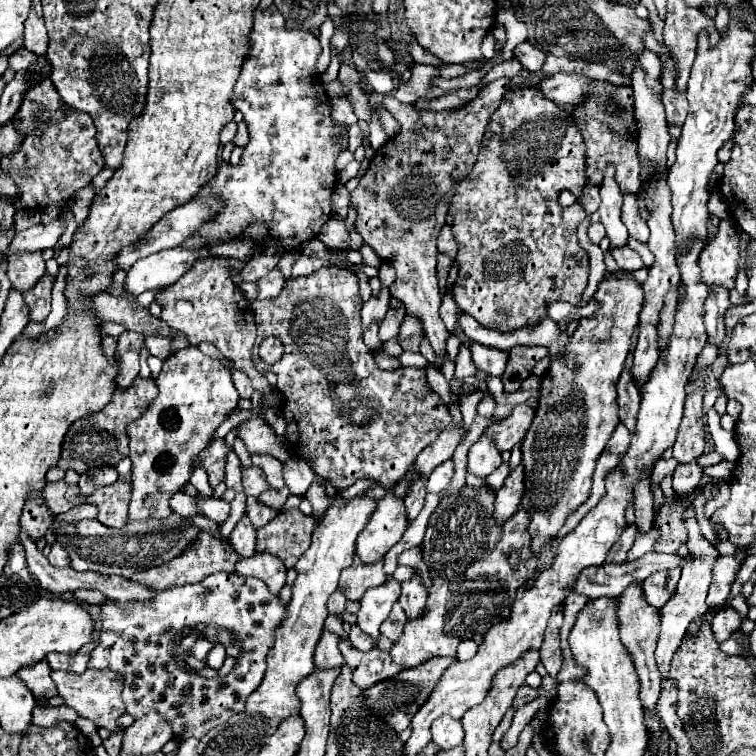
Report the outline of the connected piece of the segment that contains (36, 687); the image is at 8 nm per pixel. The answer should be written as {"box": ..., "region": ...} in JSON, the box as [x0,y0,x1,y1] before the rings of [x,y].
{"box":[18,659,58,697],"region":[[[46,659],[42,663],[36,663],[34,667],[24,667],[22,671],[18,671],[20,679],[28,685],[34,697],[54,697],[58,693],[50,673],[52,669]]]}

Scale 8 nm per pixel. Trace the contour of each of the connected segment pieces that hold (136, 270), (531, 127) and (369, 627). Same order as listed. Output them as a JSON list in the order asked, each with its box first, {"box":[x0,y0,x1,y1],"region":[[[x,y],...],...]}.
[{"box":[126,247,200,297],"region":[[[172,247],[150,257],[138,259],[126,277],[126,295],[138,297],[144,291],[174,285],[200,255],[194,249]]]},{"box":[450,87,590,331],"region":[[[534,87],[510,89],[498,111],[492,115],[472,173],[458,183],[450,201],[452,231],[458,241],[456,259],[460,263],[454,299],[464,313],[472,315],[484,327],[514,331],[518,327],[532,327],[548,317],[546,307],[550,301],[566,301],[572,305],[580,301],[588,285],[590,257],[580,247],[576,229],[586,213],[578,203],[560,207],[558,195],[566,189],[580,197],[584,183],[586,145],[570,115],[550,99],[542,97]]]},{"box":[358,579,400,641],"region":[[[388,579],[384,585],[368,589],[360,599],[358,627],[376,641],[380,637],[382,621],[388,617],[392,605],[398,601],[398,591],[400,583],[396,579]]]}]

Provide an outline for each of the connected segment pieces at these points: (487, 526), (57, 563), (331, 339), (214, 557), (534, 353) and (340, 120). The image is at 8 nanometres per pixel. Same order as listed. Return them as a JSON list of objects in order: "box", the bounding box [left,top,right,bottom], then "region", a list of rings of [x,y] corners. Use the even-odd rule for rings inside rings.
[{"box":[390,483,554,669],"region":[[[486,483],[480,489],[474,489],[472,485],[464,485],[460,491],[446,495],[440,499],[436,511],[430,515],[426,535],[422,541],[422,559],[428,567],[428,573],[432,577],[432,587],[428,589],[428,601],[424,607],[424,613],[416,619],[408,619],[404,627],[404,635],[394,643],[390,649],[392,661],[402,665],[404,669],[418,667],[426,663],[432,657],[456,657],[456,647],[464,639],[472,639],[476,633],[486,633],[492,625],[506,621],[510,617],[510,607],[516,599],[516,591],[520,587],[532,587],[538,571],[544,567],[550,567],[554,561],[554,547],[548,543],[538,553],[532,553],[530,541],[532,535],[528,533],[530,513],[518,505],[516,513],[498,525],[494,519],[494,499],[496,493]],[[512,551],[520,553],[520,565],[510,567],[508,557]]]},{"box":[48,543,70,567],"region":[[[60,543],[52,545],[48,559],[50,559],[50,565],[54,565],[54,567],[70,567],[70,555],[64,549],[64,545],[60,545]]]},{"box":[252,267,450,491],"region":[[[336,267],[318,269],[306,277],[286,279],[278,297],[252,303],[258,329],[256,345],[270,335],[278,337],[284,345],[284,355],[278,363],[260,367],[258,351],[254,351],[254,363],[260,373],[274,371],[278,375],[276,387],[284,397],[280,413],[286,419],[286,441],[292,447],[292,455],[310,463],[314,473],[338,491],[348,489],[360,479],[374,479],[380,487],[392,487],[406,475],[406,467],[416,461],[418,453],[450,423],[448,407],[444,407],[440,397],[430,391],[422,369],[378,369],[374,351],[362,341],[360,309],[362,299],[358,293],[358,277],[352,271]]]},{"box":[132,531,240,591],"region":[[[202,531],[202,535],[198,535],[198,543],[194,543],[194,547],[190,547],[190,551],[186,551],[182,557],[178,557],[178,559],[162,565],[162,567],[152,567],[148,571],[140,571],[132,579],[138,579],[138,583],[146,583],[154,589],[164,591],[164,589],[170,589],[170,587],[186,585],[186,583],[200,583],[204,577],[208,577],[216,571],[232,573],[238,559],[240,559],[240,555],[236,551],[232,551],[232,545],[228,541],[214,539],[210,533]]]},{"box":[502,347,550,393],"region":[[[514,347],[510,349],[510,359],[502,375],[504,393],[514,393],[520,389],[522,381],[530,375],[534,365],[544,359],[550,351],[546,347]]]},{"box":[331,99,358,126],"region":[[[345,99],[331,101],[332,119],[338,125],[351,126],[358,121],[352,105]]]}]

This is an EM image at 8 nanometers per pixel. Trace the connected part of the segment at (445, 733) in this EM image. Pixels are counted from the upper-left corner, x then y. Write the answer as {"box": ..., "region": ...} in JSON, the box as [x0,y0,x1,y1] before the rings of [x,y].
{"box":[432,717,462,749],"region":[[[440,717],[432,723],[432,741],[440,749],[450,749],[462,743],[462,723],[460,719]]]}

